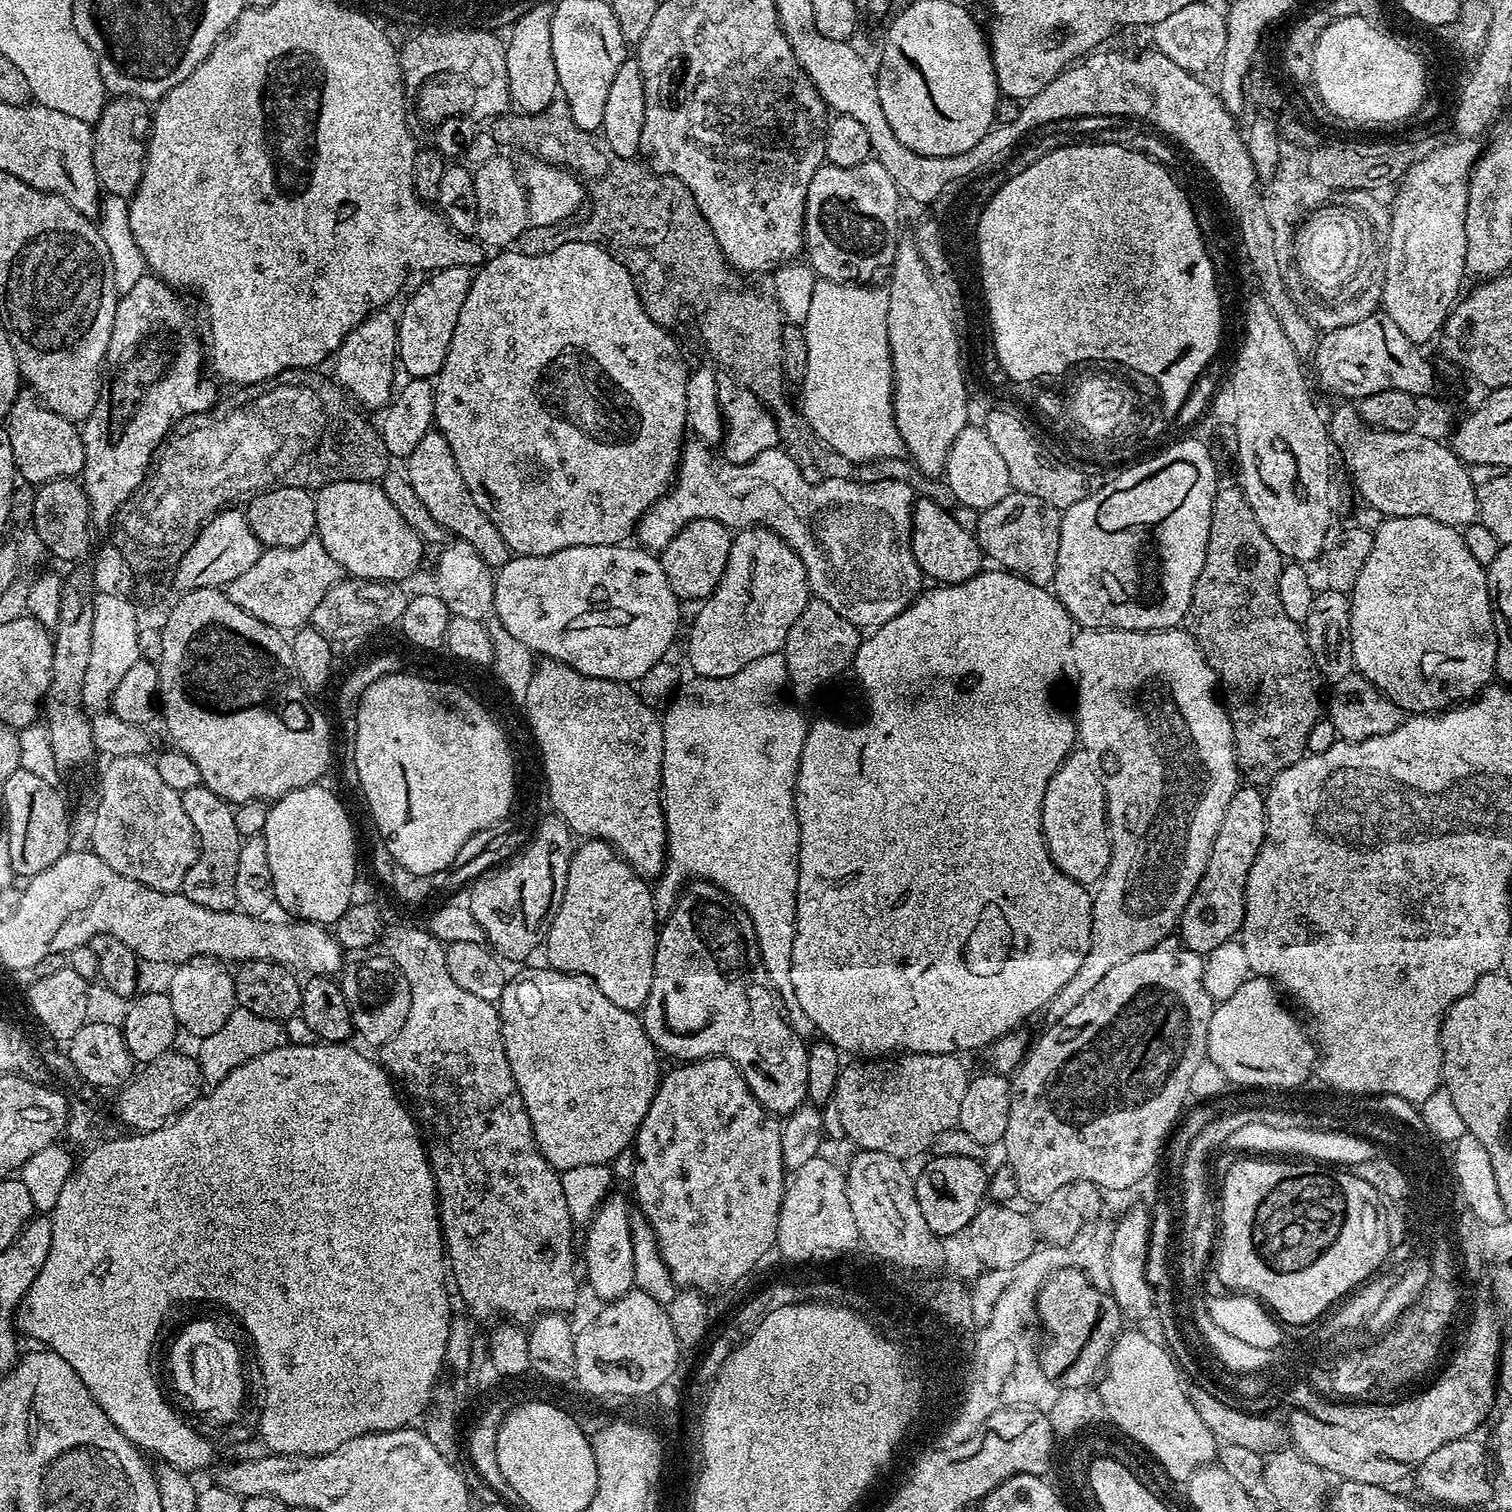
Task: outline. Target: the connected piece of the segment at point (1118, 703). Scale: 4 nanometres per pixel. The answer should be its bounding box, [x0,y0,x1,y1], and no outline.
[1042,627,1238,1028]

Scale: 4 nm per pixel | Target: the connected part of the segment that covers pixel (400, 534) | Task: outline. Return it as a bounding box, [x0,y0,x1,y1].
[315,480,426,582]

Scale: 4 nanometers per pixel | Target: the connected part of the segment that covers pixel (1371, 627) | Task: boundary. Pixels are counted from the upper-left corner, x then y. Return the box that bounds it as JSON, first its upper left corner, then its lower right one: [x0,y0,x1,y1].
[1350,517,1498,714]

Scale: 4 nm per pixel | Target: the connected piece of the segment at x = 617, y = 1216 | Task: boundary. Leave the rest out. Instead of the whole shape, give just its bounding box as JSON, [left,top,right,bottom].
[582,1194,636,1302]

